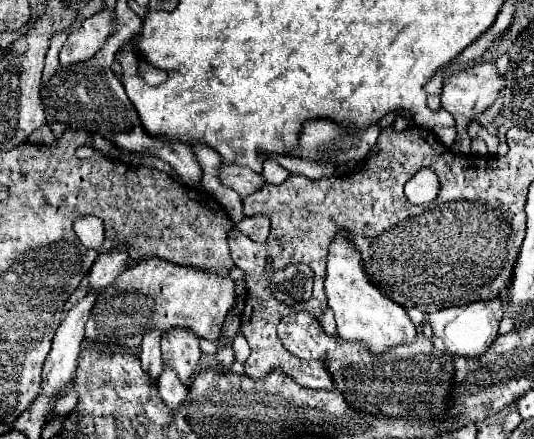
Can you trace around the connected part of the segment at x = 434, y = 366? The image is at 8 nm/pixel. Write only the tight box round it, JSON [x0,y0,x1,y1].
[277,312,453,422]

